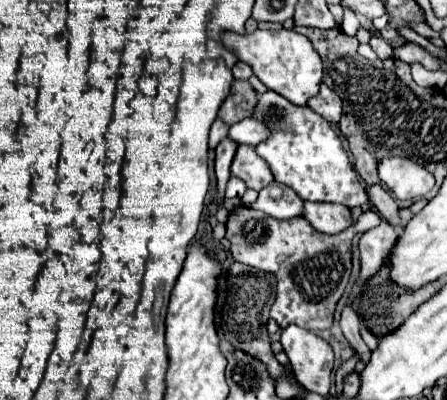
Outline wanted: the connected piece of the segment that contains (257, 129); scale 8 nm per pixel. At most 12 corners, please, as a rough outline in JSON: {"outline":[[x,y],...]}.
{"outline":[[242,119],[228,129],[238,145],[256,145],[270,131],[254,119]]}

